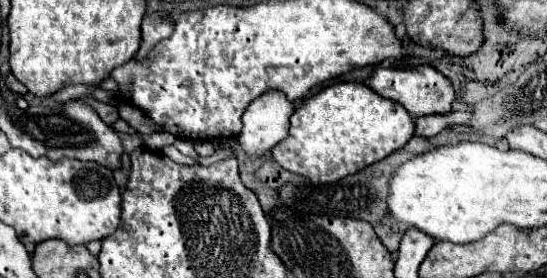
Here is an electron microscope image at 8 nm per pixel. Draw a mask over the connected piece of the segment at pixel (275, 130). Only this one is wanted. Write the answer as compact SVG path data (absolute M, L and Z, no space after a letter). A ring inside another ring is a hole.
M264 92L260 98L256 98L244 112L242 116L242 130L232 142L232 150L242 150L248 156L264 156L268 154L280 140L288 136L288 126L290 126L290 116L294 112L294 104L286 102L286 96L280 92Z

